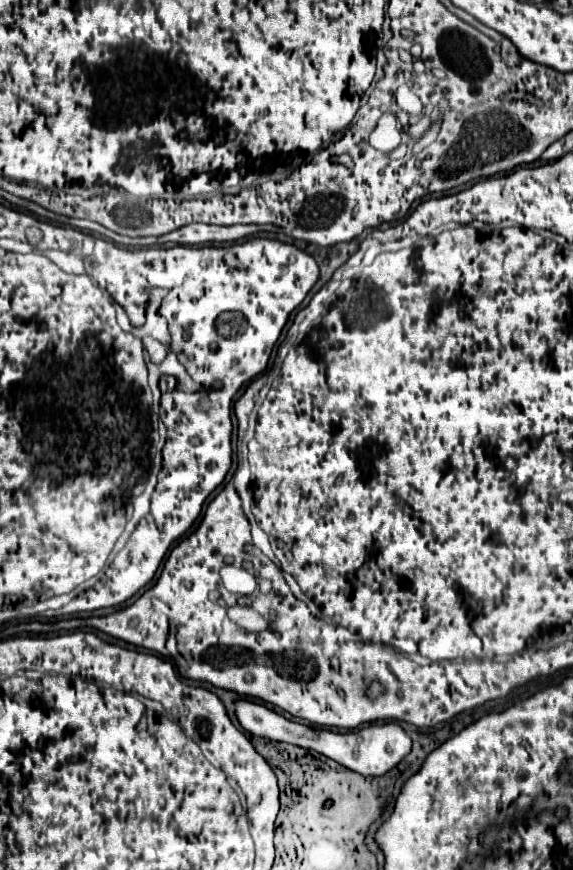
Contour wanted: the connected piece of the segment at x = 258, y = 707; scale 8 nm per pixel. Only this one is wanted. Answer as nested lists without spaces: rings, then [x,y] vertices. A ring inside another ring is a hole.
[[[239,700],[237,702],[237,718],[239,724],[253,736],[261,736],[267,740],[277,740],[277,742],[287,742],[287,744],[295,744],[301,748],[309,748],[315,750],[331,760],[335,760],[337,764],[359,772],[363,776],[381,776],[385,772],[389,772],[391,768],[395,768],[409,752],[411,752],[411,738],[407,736],[407,732],[395,724],[373,724],[367,728],[361,728],[357,732],[333,732],[333,730],[325,730],[325,728],[317,728],[317,726],[307,726],[301,722],[293,722],[283,718],[281,714],[269,710],[263,704],[257,702],[249,702],[249,700]]]

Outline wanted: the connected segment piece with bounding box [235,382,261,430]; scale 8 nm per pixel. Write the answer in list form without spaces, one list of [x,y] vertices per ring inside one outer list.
[[[253,382],[245,394],[237,400],[235,404],[235,414],[237,414],[237,420],[239,420],[239,430],[247,430],[247,422],[249,422],[249,414],[253,410],[253,404],[255,404],[255,396],[257,392],[261,390],[261,384],[259,382]]]

